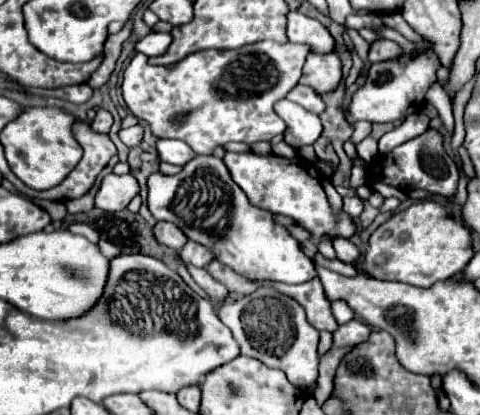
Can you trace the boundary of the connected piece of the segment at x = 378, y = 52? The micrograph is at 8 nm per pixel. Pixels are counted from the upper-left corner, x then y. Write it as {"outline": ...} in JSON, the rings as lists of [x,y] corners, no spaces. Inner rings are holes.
{"outline":[[[381,39],[371,43],[371,51],[369,51],[369,61],[371,63],[381,63],[381,61],[393,61],[401,57],[401,47],[389,39]]]}

